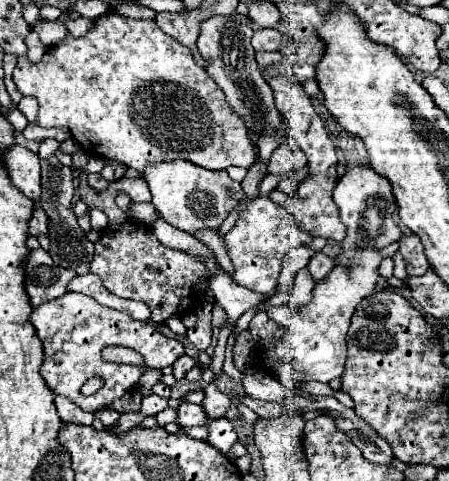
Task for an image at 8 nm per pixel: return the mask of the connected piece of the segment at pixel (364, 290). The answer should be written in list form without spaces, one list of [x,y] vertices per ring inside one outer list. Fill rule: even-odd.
[[[355,166],[351,168],[335,188],[335,204],[339,206],[341,220],[347,226],[347,238],[341,242],[341,258],[339,264],[331,270],[331,274],[315,284],[313,300],[301,308],[297,314],[285,312],[279,308],[269,308],[267,314],[281,326],[289,330],[289,336],[277,342],[271,352],[273,358],[289,362],[299,372],[305,372],[309,380],[329,382],[343,374],[347,360],[345,334],[351,324],[351,316],[355,306],[375,290],[379,280],[379,262],[383,260],[379,248],[395,242],[401,230],[393,222],[393,212],[397,208],[397,200],[391,190],[391,182],[377,174],[371,166]]]

